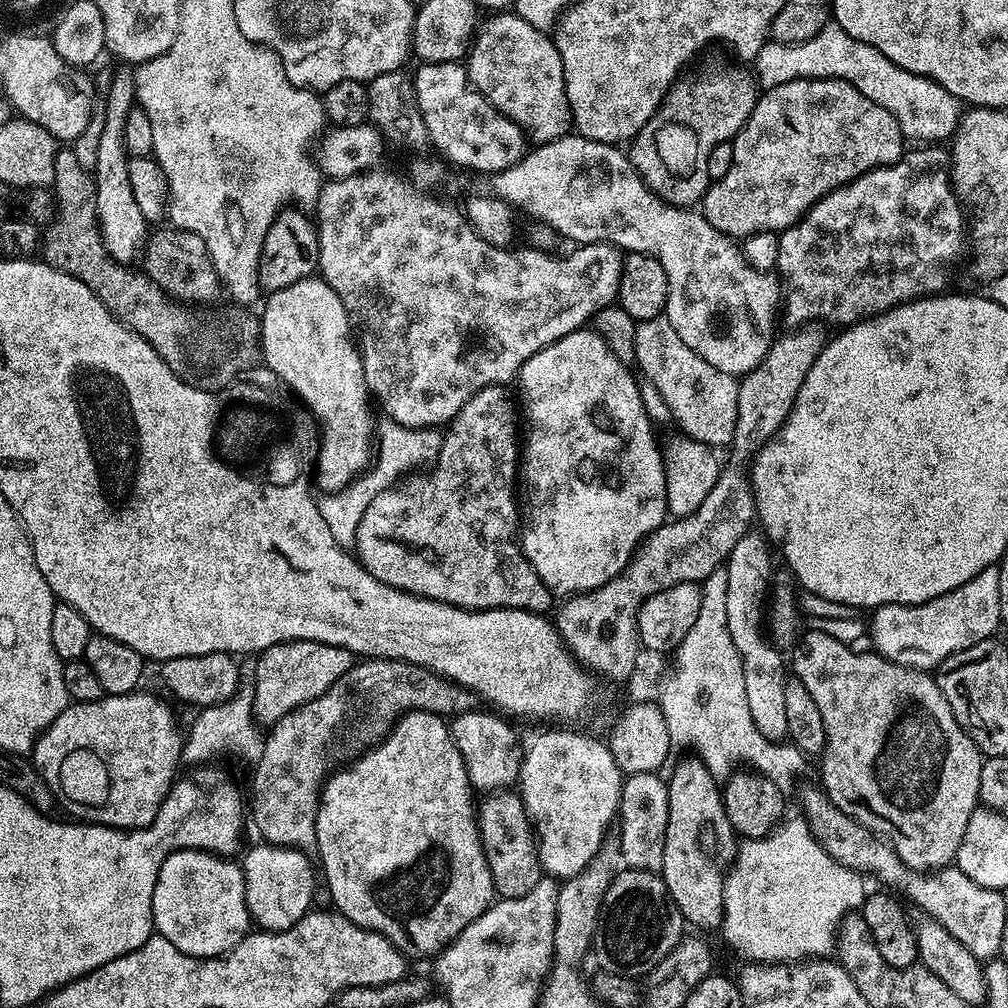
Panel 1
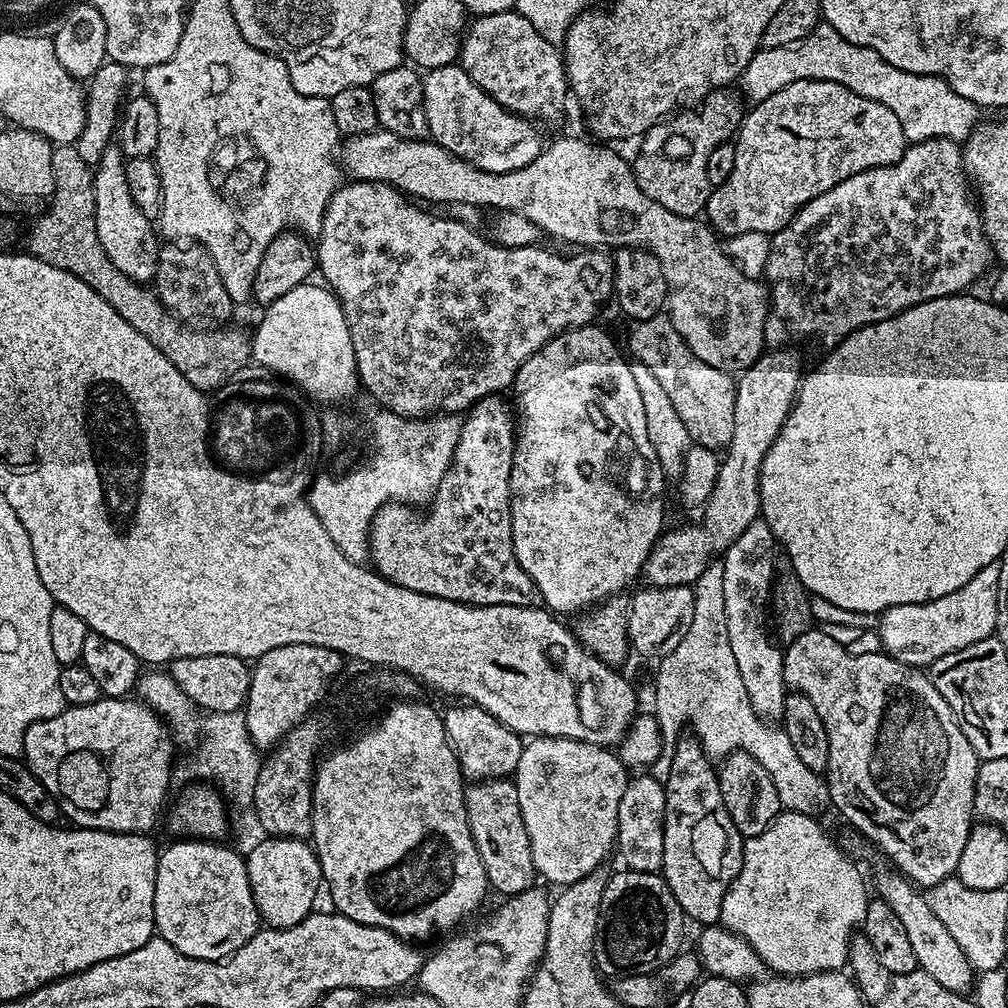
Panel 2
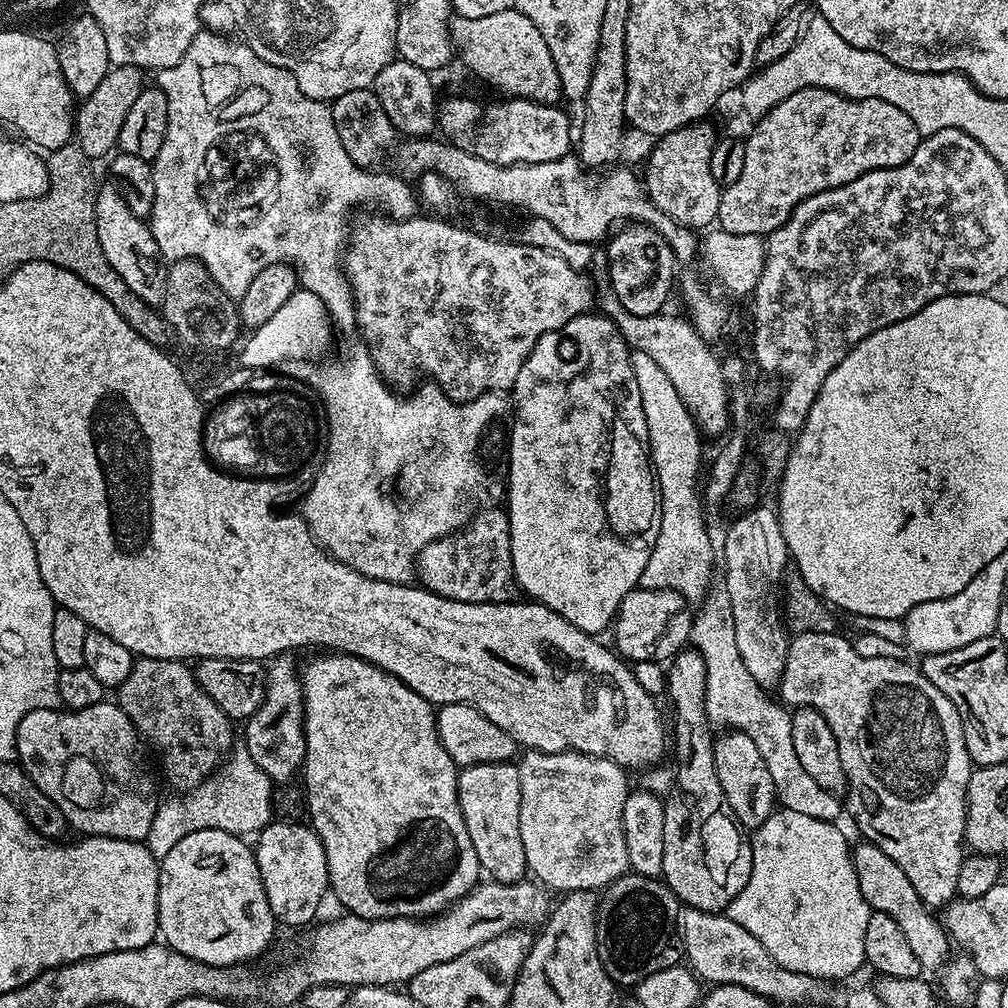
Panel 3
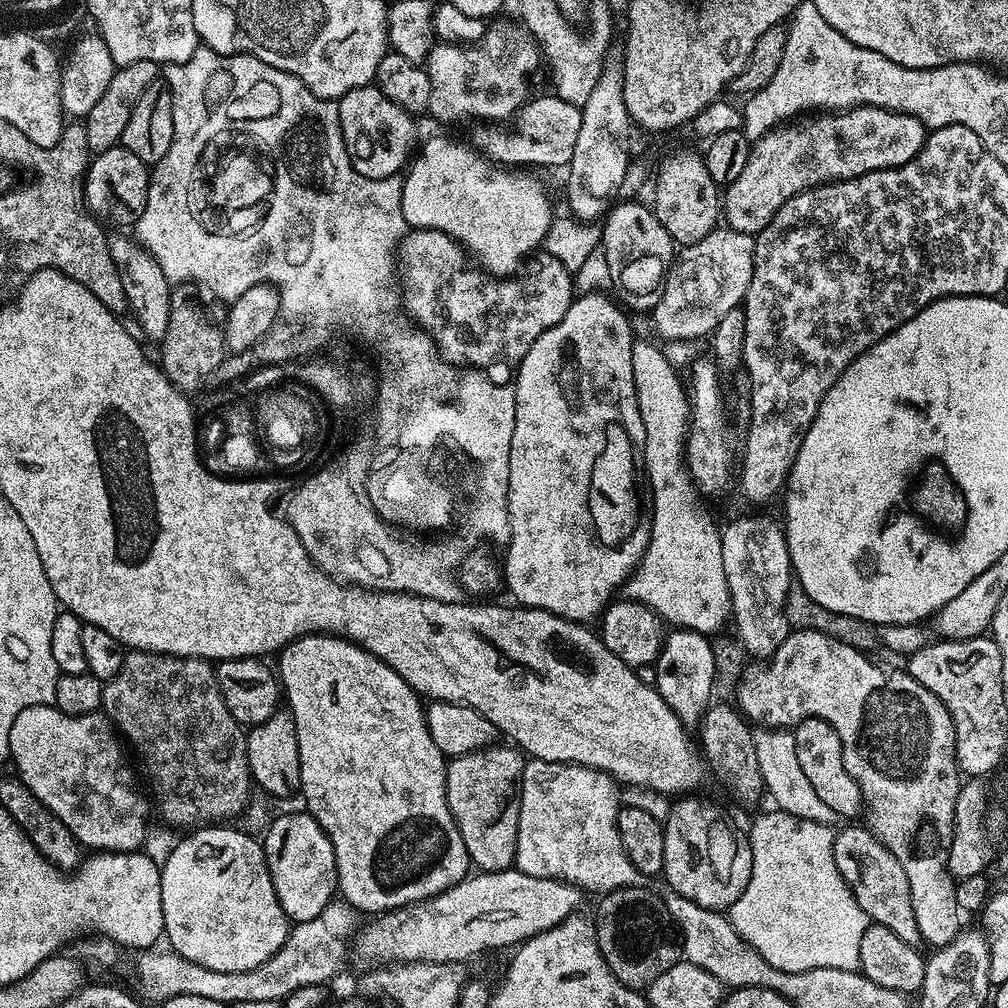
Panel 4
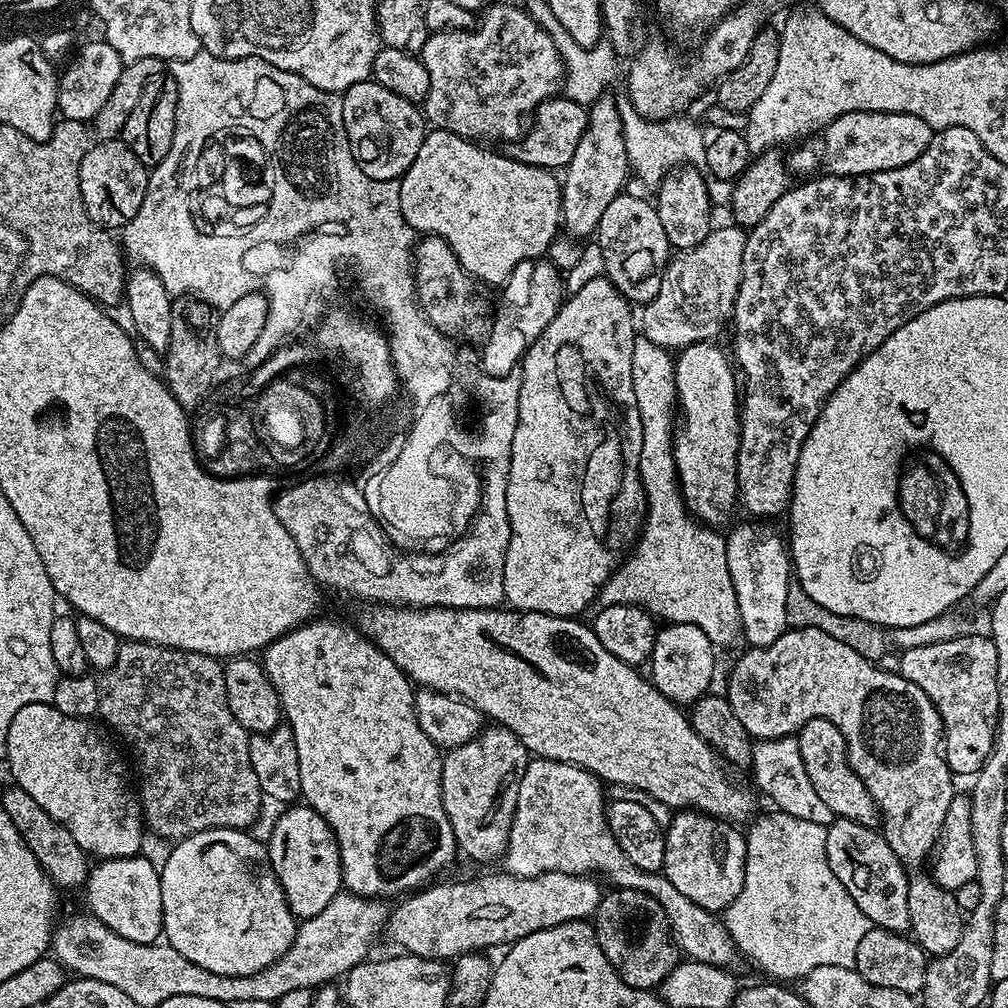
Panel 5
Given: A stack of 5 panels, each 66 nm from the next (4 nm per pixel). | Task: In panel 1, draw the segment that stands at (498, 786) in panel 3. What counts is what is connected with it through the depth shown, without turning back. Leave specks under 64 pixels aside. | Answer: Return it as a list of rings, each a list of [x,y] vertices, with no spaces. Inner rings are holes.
[[[500,790],[495,794],[485,795],[483,799],[478,804],[480,841],[486,854],[486,862],[490,866],[496,895],[500,900],[522,898],[522,894],[530,894],[530,890],[534,890],[534,886],[538,886],[542,878],[538,836],[534,831],[533,821],[515,791]]]

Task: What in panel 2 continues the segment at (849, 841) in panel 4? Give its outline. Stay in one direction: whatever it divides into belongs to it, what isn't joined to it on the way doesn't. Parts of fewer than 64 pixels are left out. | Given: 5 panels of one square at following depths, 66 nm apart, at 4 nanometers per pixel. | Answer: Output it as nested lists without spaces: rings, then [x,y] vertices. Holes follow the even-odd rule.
[[[891,871],[884,872],[877,878],[874,892],[879,899],[887,902],[894,914],[898,914],[902,926],[906,926],[906,938],[910,938],[910,947],[914,950],[919,971],[930,974],[930,978],[935,978],[941,986],[946,986],[946,990],[967,993],[974,984],[974,969],[966,954],[962,954],[962,946],[958,946],[958,942],[950,938],[946,926],[942,926],[938,914],[930,910],[925,895],[913,881],[899,871]]]

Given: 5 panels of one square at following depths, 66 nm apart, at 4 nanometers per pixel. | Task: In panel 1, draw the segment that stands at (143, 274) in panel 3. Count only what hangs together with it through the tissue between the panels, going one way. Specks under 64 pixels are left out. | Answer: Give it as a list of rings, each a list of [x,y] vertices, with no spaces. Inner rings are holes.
[[[128,63],[118,64],[108,82],[106,106],[102,109],[103,126],[101,141],[98,142],[98,162],[92,169],[97,192],[97,216],[100,222],[100,234],[107,252],[120,263],[131,263],[132,258],[143,249],[148,236],[148,221],[135,201],[131,189],[129,174],[129,154],[125,150],[126,119],[135,107],[136,75],[135,69]]]

